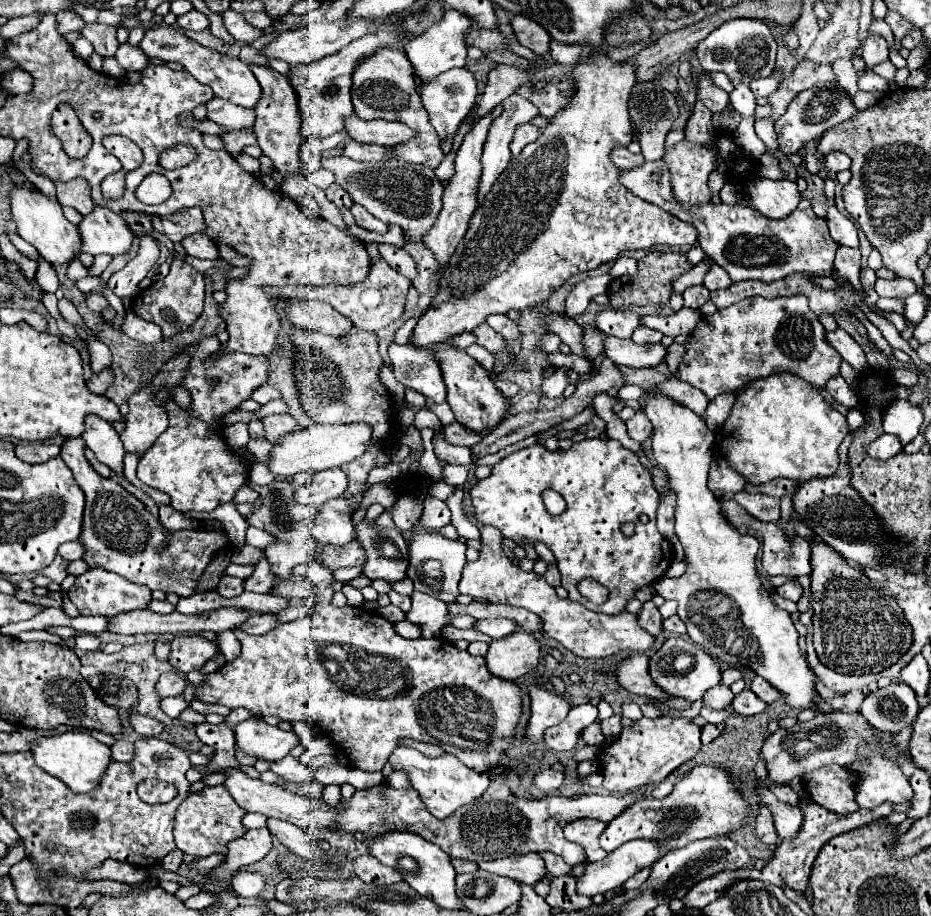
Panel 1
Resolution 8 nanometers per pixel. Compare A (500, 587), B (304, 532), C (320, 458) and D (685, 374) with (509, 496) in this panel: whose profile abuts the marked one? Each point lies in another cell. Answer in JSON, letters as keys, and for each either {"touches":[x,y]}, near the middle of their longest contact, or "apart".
{"A":{"touches":[592,609]},"B":"apart","C":"apart","D":"apart"}

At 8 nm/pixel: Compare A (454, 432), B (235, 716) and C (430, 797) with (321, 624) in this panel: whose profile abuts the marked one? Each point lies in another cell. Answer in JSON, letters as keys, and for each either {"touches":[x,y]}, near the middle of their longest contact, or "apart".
{"A":"apart","B":{"touches":[243,707]},"C":{"touches":[464,763]}}

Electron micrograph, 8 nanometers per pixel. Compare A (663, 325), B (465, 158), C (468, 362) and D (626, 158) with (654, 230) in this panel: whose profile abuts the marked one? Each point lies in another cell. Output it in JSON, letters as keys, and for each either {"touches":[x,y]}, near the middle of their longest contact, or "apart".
{"A":"apart","B":{"touches":[458,243]},"C":{"touches":[440,343]},"D":{"touches":[613,160]}}

